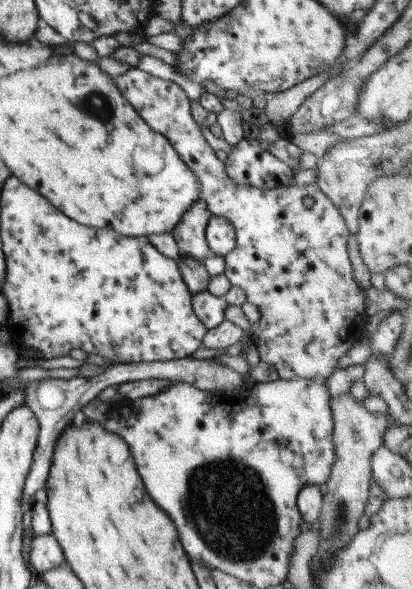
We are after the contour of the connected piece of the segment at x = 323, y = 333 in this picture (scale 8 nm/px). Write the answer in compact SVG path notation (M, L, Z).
M138 67L130 68L125 74L113 78L113 82L135 108L135 112L155 132L163 134L171 142L181 160L197 176L201 190L199 196L209 206L211 215L231 222L236 232L236 244L225 256L224 273L231 286L241 288L245 292L245 300L255 304L261 314L259 322L255 324L257 332L252 338L260 360L274 366L283 380L315 380L327 387L329 376L340 368L339 361L365 335L365 325L368 322L366 290L353 277L347 252L350 232L341 212L321 192L317 183L269 190L235 184L227 174L226 164L217 158L216 152L203 138L202 129L191 115L191 101L178 83L153 76Z

